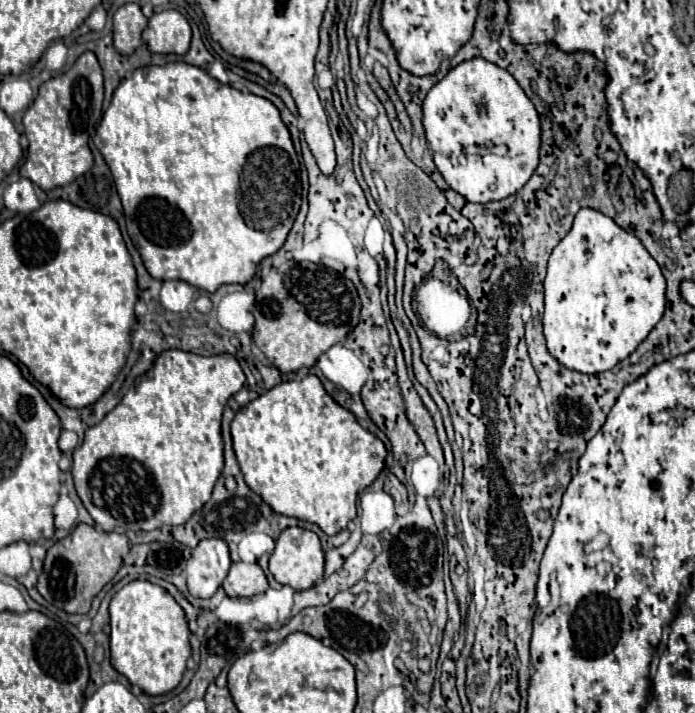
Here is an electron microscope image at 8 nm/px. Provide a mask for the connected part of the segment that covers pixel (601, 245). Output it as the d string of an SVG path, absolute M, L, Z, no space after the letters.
M582 208L578 214L576 214L576 220L574 220L574 226L572 230L566 234L564 240L560 240L560 244L554 248L550 260L548 260L548 274L546 274L546 280L544 280L544 290L546 290L546 310L544 310L544 336L546 336L546 346L548 346L548 352L560 362L564 364L566 368L570 370L576 370L576 372L582 372L582 374L598 374L598 372L606 372L606 370L612 370L620 360L628 358L636 348L638 344L648 336L648 332L658 324L658 320L662 318L664 314L664 306L666 306L666 298L664 298L664 276L662 276L662 270L658 266L658 262L648 254L648 250L642 246L642 242L626 232L624 228L620 228L612 218L604 216L604 214L598 214L596 210L592 208Z

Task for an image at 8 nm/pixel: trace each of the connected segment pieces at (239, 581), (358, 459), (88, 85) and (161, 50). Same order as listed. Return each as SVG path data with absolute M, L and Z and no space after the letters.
M232 562L230 572L228 572L222 588L230 598L238 598L238 596L248 598L248 596L266 592L268 580L264 578L264 572L258 564Z
M312 374L298 382L282 382L242 406L230 424L230 432L238 466L250 490L256 492L276 514L318 524L328 536L338 534L356 518L358 490L370 486L384 468L386 446L382 440L364 430L348 410L338 406L326 394L322 382Z
M84 52L68 72L50 78L40 86L38 98L32 102L32 106L24 112L24 130L30 140L28 146L28 158L20 166L20 176L32 180L42 190L52 190L58 186L70 184L76 176L82 176L88 172L94 164L92 152L90 152L90 138L96 132L96 124L102 118L102 100L104 100L104 80L102 80L102 68L94 56L94 52Z
M164 10L154 14L148 20L146 30L142 32L142 40L150 52L158 54L176 54L182 56L190 48L190 24L176 10Z

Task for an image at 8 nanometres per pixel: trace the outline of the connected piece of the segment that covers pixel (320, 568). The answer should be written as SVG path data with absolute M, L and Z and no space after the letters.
M286 528L276 540L276 548L270 556L270 572L276 578L276 582L290 586L298 592L312 588L316 580L324 574L324 552L320 546L320 538L310 530Z

